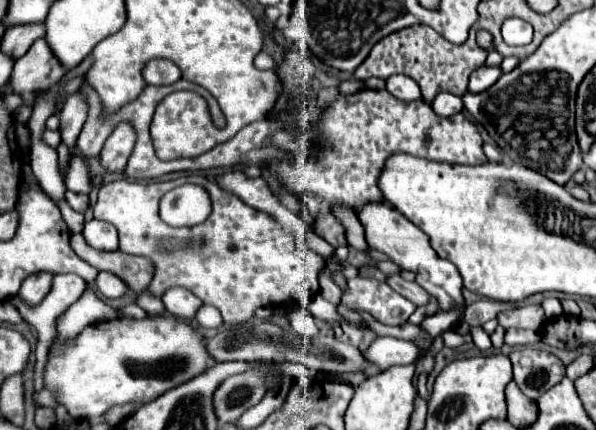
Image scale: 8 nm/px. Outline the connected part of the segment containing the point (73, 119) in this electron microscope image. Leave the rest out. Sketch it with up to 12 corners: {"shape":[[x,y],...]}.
{"shape":[[78,92],[60,112],[62,144],[74,152],[88,112]]}

